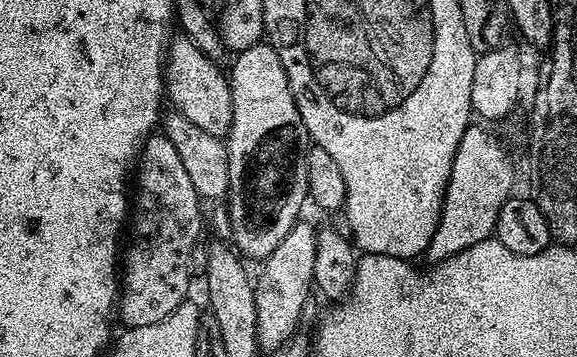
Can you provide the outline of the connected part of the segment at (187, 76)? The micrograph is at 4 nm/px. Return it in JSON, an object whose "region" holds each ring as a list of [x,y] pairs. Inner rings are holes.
{"region":[[[185,38],[170,41],[170,50],[166,54],[164,65],[164,92],[172,103],[173,111],[184,114],[188,122],[208,130],[208,134],[225,137],[232,122],[232,94],[227,73],[218,69],[215,61],[201,53],[193,42]]]}

